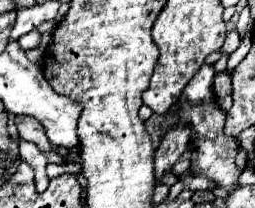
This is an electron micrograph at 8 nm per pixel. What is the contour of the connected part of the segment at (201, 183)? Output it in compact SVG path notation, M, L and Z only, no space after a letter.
M199 175L193 176L190 179L188 188L195 192L198 190L211 190L217 185L214 181L207 179L205 177L200 177Z

